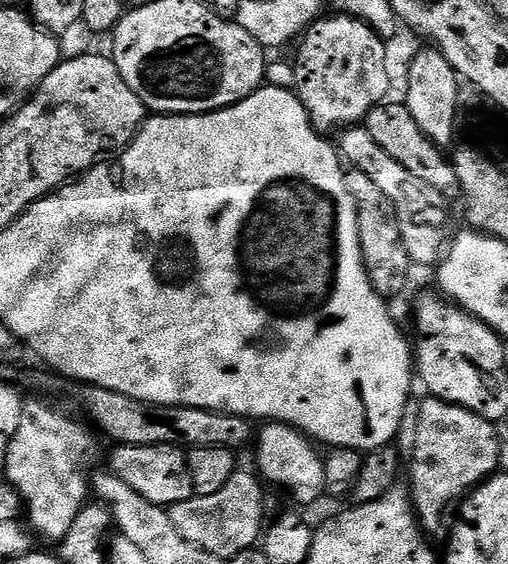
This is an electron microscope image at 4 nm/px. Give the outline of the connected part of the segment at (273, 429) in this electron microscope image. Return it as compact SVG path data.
M269 421L257 433L256 462L259 475L267 482L292 488L295 500L300 504L312 504L325 495L325 466L320 452L307 435L286 422Z

